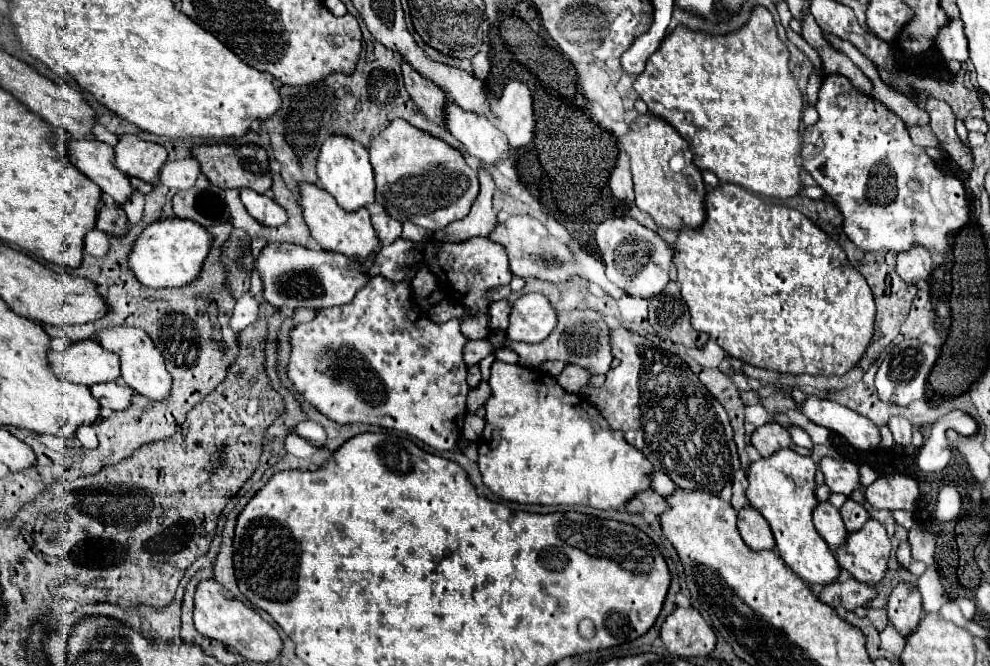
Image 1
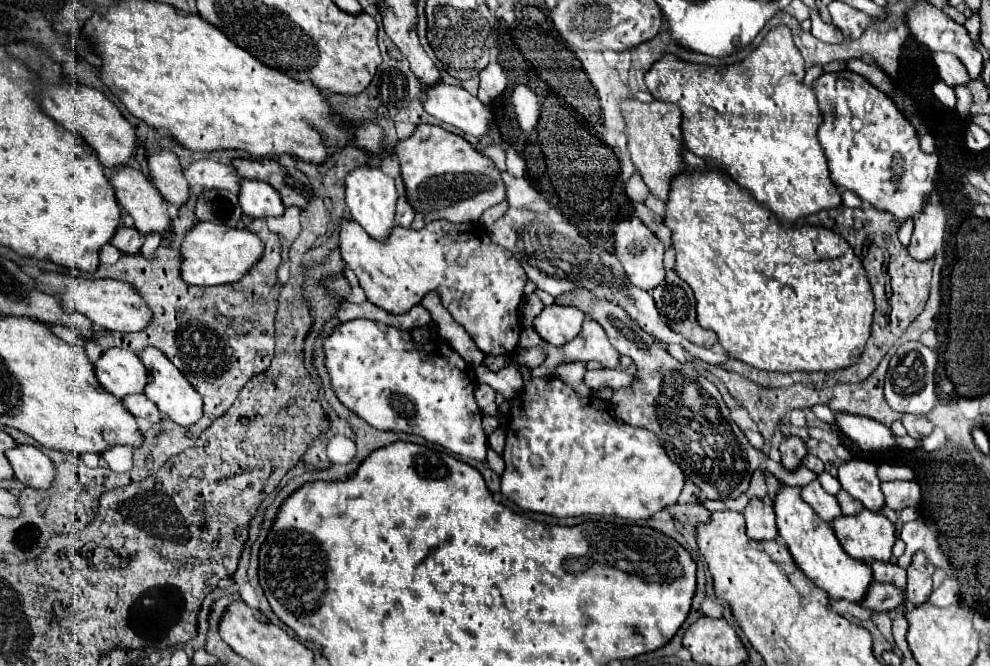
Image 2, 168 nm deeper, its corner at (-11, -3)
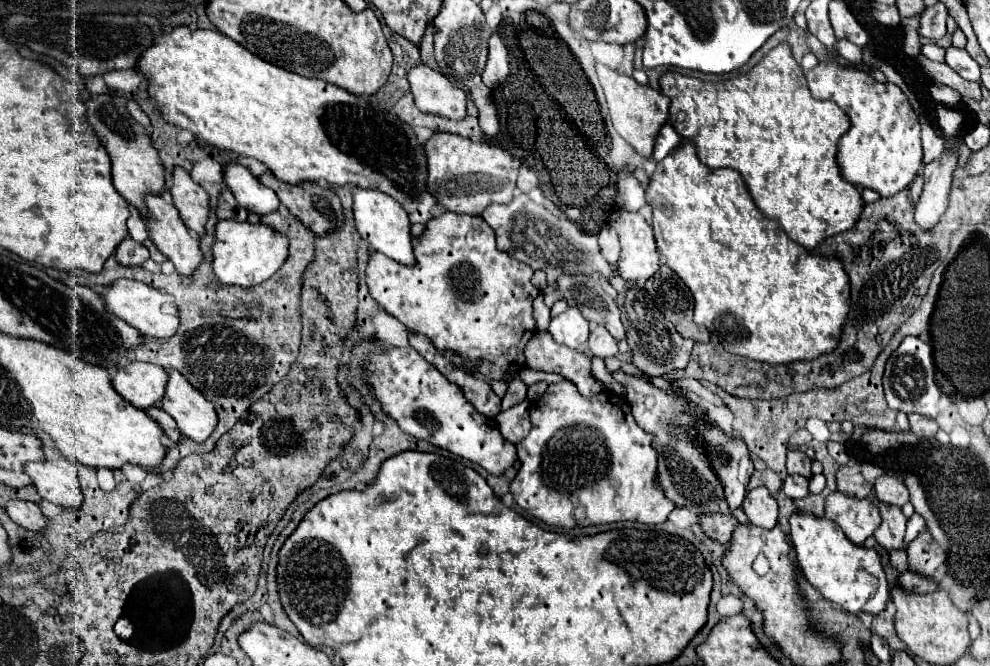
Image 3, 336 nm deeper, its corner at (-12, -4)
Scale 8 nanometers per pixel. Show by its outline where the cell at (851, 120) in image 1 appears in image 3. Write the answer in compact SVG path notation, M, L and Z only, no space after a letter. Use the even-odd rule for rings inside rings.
M818 63L814 69L804 71L812 97L816 99L830 99L840 105L840 109L850 117L852 125L848 133L838 143L838 165L842 169L842 175L846 181L850 181L856 187L870 187L878 191L882 197L894 195L908 187L918 169L922 167L922 145L920 145L920 123L918 115L914 113L908 97L896 87L894 83L878 83L872 75L868 75L862 69L840 65L840 63Z

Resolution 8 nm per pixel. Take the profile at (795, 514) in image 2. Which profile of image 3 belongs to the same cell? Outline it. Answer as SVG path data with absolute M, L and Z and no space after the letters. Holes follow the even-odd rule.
M794 513L790 517L790 527L798 565L808 583L818 589L824 599L832 601L836 607L848 613L862 611L868 615L878 615L886 609L890 601L890 583L876 549L854 545L830 519Z

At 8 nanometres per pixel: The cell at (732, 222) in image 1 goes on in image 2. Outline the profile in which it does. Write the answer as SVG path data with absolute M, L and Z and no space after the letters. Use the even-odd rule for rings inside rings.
M691 170L691 174L687 174L687 178L675 178L673 188L671 188L671 202L667 202L667 208L665 208L665 224L673 232L673 250L677 254L675 270L693 288L693 294L697 300L697 320L703 328L709 328L719 336L721 346L727 350L727 354L731 358L747 362L761 370L775 370L775 372L795 372L795 370L831 372L831 370L849 368L859 362L863 348L871 336L875 302L873 302L873 294L871 294L871 284L867 280L867 272L863 270L861 260L853 254L851 246L847 246L845 238L839 238L839 234L835 234L833 230L827 230L823 226L811 226L811 224L797 226L795 224L795 226L785 228L779 222L779 218L765 204L759 204L751 196L749 190L741 188L737 182L731 180L729 174L725 174L721 170L705 170L705 172ZM771 268L777 268L777 270L771 270ZM781 268L785 268L785 274L779 272ZM771 272L775 272L775 274L771 274ZM771 276L779 276L779 278L771 278Z

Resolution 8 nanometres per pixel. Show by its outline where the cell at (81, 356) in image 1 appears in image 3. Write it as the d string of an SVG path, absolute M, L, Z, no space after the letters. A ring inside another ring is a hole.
M136 361L118 369L112 383L128 403L146 411L162 401L168 373L160 365Z

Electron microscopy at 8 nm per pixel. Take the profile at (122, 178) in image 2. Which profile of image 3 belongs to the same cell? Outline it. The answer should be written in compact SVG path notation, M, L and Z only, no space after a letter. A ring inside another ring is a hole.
M148 195L146 203L152 215L144 223L150 229L152 243L176 265L180 275L192 275L204 261L200 239L194 239L192 231L180 219L178 209L168 205L160 195Z

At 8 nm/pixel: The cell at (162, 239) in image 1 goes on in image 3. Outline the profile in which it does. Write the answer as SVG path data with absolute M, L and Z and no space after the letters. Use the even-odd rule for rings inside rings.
M218 221L214 251L214 273L226 285L254 287L268 281L288 259L288 237L262 223L240 223L240 221Z

